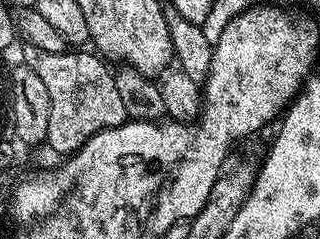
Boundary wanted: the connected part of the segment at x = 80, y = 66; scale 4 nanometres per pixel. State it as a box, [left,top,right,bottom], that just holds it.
[23,45,129,156]

